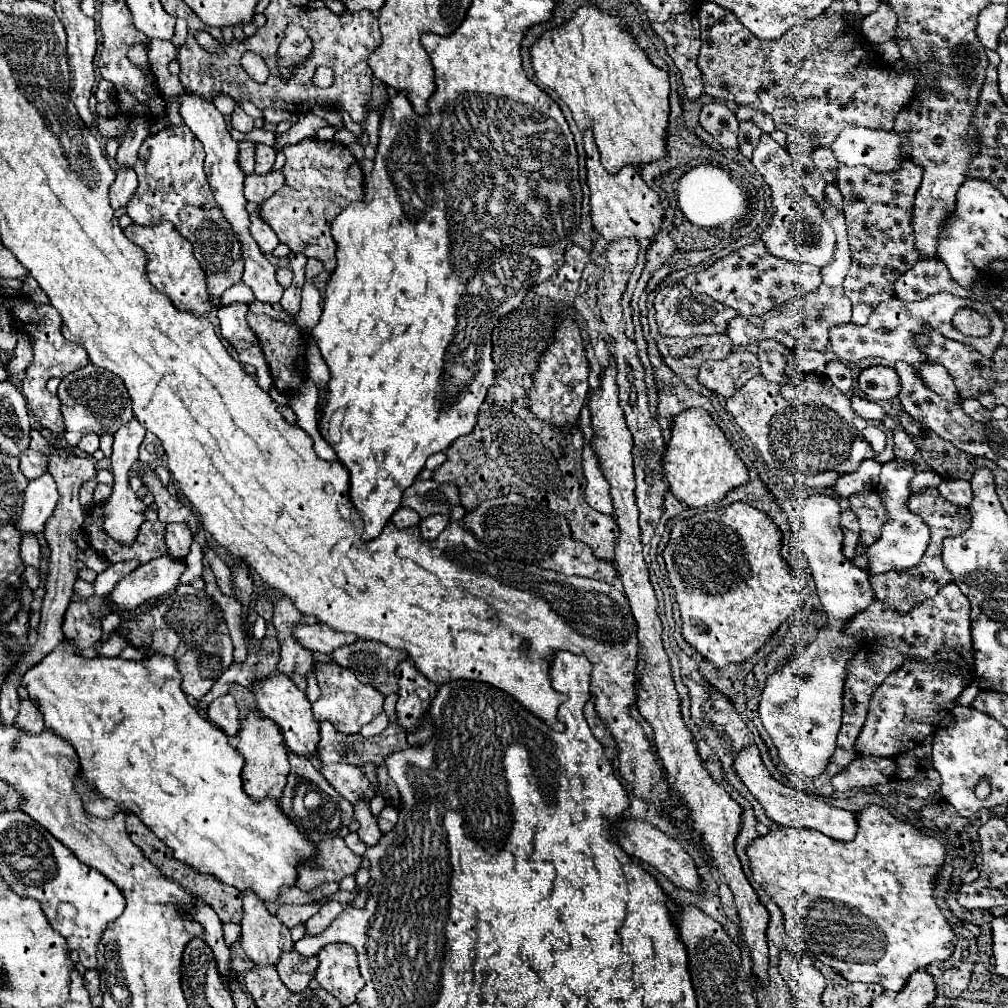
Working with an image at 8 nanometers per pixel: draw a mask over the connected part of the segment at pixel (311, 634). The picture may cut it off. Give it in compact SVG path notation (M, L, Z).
M298 625L294 629L296 639L310 651L320 651L320 653L332 653L338 647L350 645L356 641L354 635L346 633L336 633L330 627L310 627L310 625Z

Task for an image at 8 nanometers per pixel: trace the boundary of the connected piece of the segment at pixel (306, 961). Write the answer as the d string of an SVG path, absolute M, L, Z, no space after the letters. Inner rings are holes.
M296 949L282 953L282 957L276 963L282 983L294 993L304 991L308 987L308 983L314 979L316 967L318 967L318 957L304 957L296 953Z

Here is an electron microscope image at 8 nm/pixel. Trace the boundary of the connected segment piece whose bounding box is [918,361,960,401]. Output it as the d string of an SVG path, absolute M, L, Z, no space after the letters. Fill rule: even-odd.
M926 361L918 367L918 377L924 381L924 385L928 389L932 389L934 393L950 399L950 401L960 401L956 395L956 385L952 381L952 377L946 373L946 369L938 363Z

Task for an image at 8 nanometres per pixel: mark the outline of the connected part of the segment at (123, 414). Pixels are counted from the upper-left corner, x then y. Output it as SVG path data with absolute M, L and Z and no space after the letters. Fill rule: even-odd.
M88 363L86 367L66 375L58 387L58 397L62 401L62 415L64 415L64 439L68 445L76 447L78 441L86 433L112 433L110 429L116 429L126 425L134 413L132 413L132 401L124 387L124 381L110 373L108 369L96 367Z

